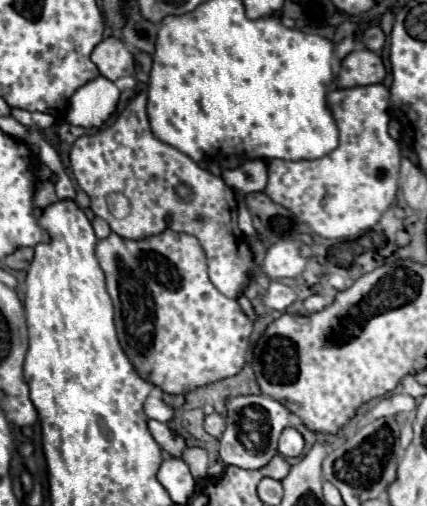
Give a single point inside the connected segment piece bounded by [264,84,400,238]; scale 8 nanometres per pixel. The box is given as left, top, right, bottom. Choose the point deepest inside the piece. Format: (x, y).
(344, 193)

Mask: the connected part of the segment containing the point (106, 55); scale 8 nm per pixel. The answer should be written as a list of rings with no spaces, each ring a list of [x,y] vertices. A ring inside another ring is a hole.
[[[118,36],[104,38],[94,48],[92,62],[98,66],[100,74],[112,82],[134,74],[134,56]]]

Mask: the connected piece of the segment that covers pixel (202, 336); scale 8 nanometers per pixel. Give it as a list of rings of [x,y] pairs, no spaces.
[[[166,230],[158,236],[134,242],[110,234],[96,244],[96,258],[106,274],[106,290],[114,302],[114,322],[118,340],[136,366],[138,374],[164,392],[184,394],[198,386],[238,374],[246,364],[252,336],[252,320],[240,310],[236,300],[222,296],[208,278],[206,254],[190,234]]]

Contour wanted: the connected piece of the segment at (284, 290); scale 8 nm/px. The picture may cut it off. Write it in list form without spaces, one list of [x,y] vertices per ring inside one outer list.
[[[270,282],[270,288],[264,296],[264,304],[272,310],[280,310],[280,312],[286,312],[288,306],[292,306],[296,302],[296,290],[282,284],[282,282]]]

